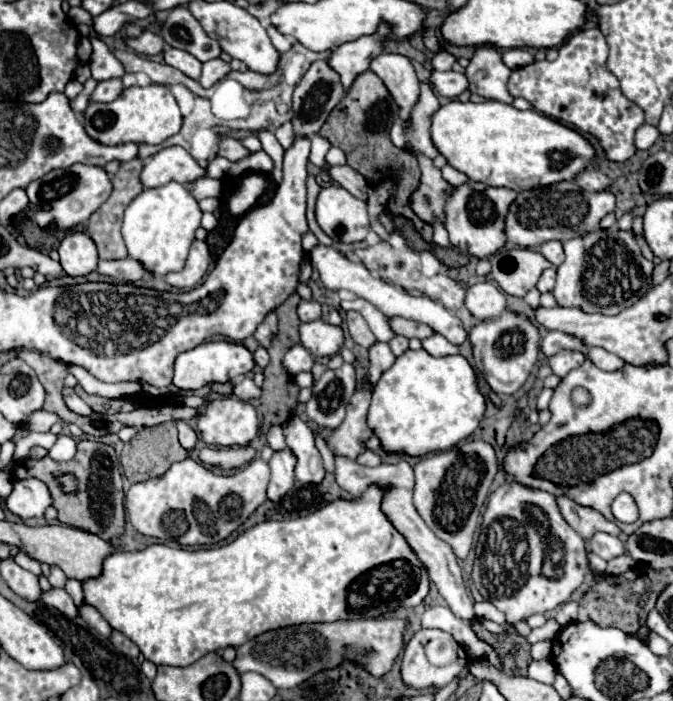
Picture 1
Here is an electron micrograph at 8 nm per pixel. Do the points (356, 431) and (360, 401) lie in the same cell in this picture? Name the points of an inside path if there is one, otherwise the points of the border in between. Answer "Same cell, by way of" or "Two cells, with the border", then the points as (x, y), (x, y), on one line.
Same cell, by way of (355, 416)

